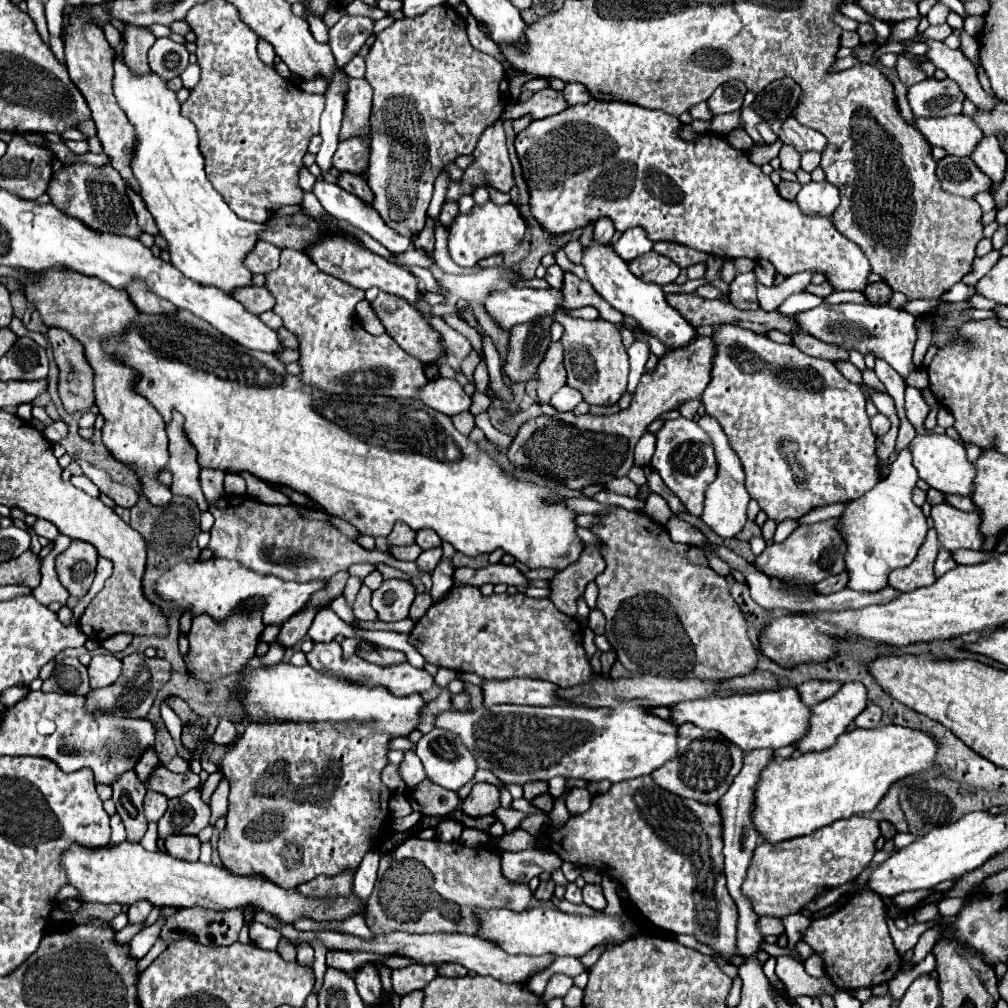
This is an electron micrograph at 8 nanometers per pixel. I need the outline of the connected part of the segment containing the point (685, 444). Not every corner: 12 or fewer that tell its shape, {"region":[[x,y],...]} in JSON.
{"region":[[694,420],[656,432],[650,464],[688,512],[702,516],[718,470]]}

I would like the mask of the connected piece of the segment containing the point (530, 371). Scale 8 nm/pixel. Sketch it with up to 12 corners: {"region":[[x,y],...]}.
{"region":[[548,318],[510,330],[504,374],[536,376],[550,346]]}

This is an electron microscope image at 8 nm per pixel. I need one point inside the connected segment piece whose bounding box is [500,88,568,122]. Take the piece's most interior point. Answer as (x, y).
(546, 102)

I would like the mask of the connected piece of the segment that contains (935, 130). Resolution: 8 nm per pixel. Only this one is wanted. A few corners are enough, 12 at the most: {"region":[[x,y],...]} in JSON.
{"region":[[964,114],[916,118],[932,146],[970,156],[982,130]]}

